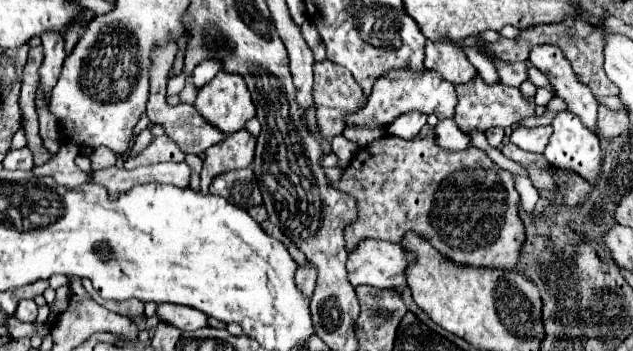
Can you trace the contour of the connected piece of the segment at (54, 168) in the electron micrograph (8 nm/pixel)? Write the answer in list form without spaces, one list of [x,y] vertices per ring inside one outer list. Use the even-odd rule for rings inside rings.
[[[66,142],[58,150],[56,156],[52,156],[44,166],[34,168],[32,172],[38,176],[50,176],[66,188],[76,188],[76,186],[80,186],[92,178],[92,170],[88,170],[88,172],[80,170],[74,164],[74,158],[76,158],[76,146],[72,142]]]

